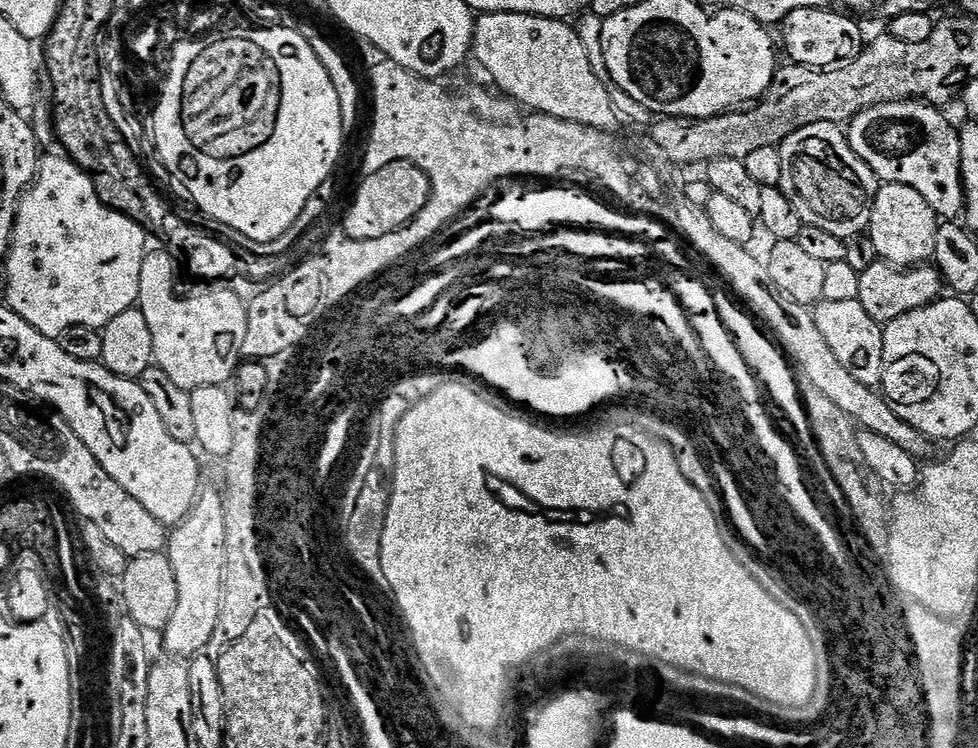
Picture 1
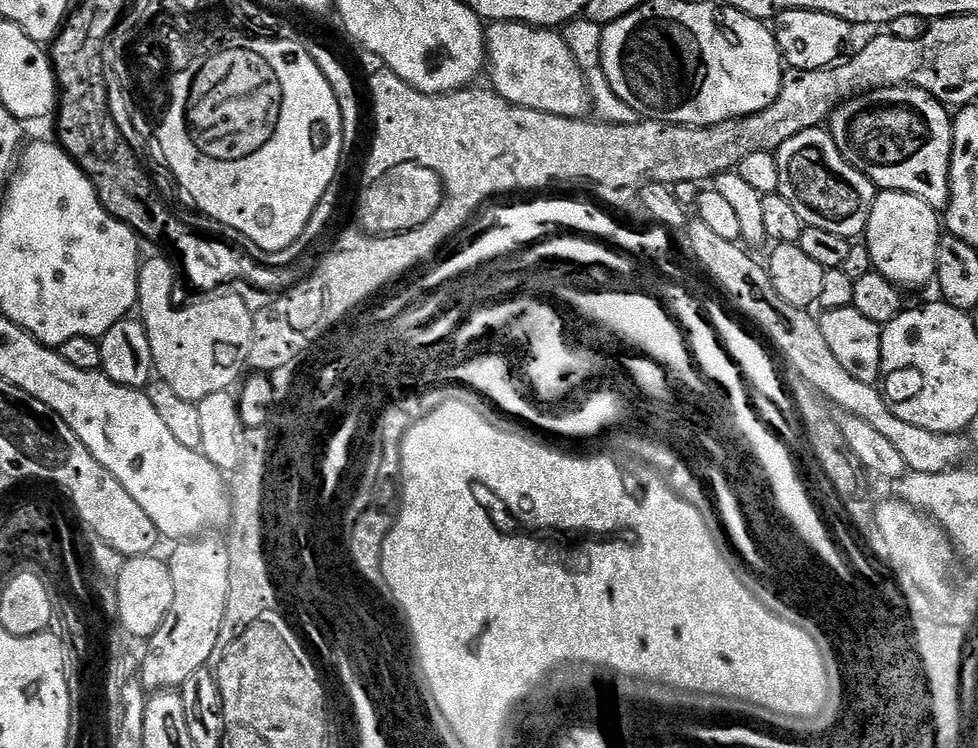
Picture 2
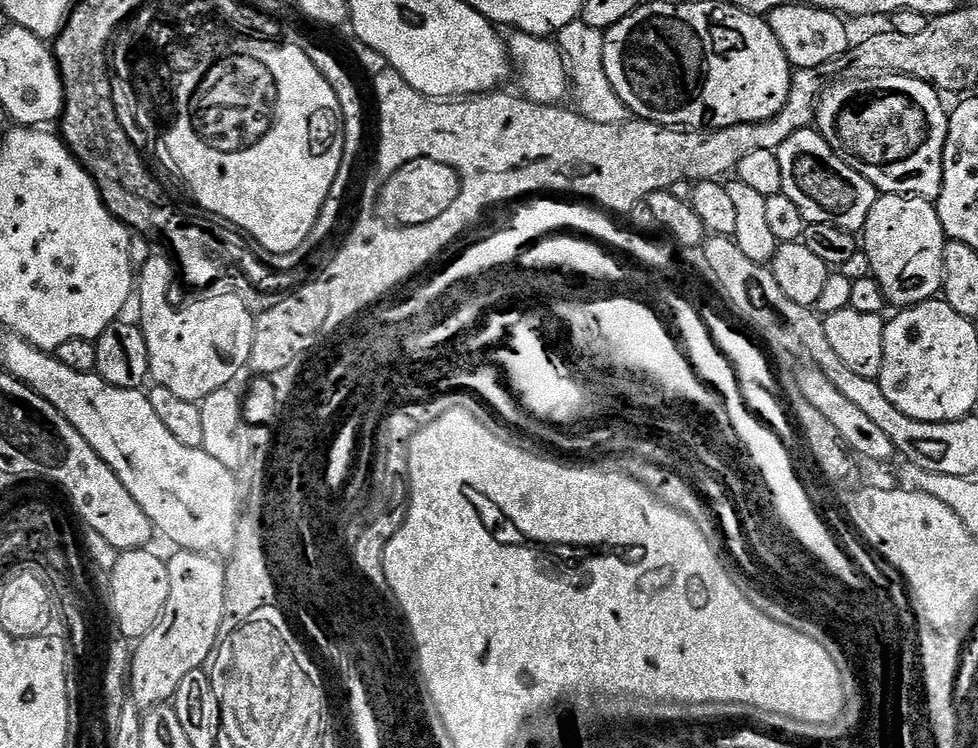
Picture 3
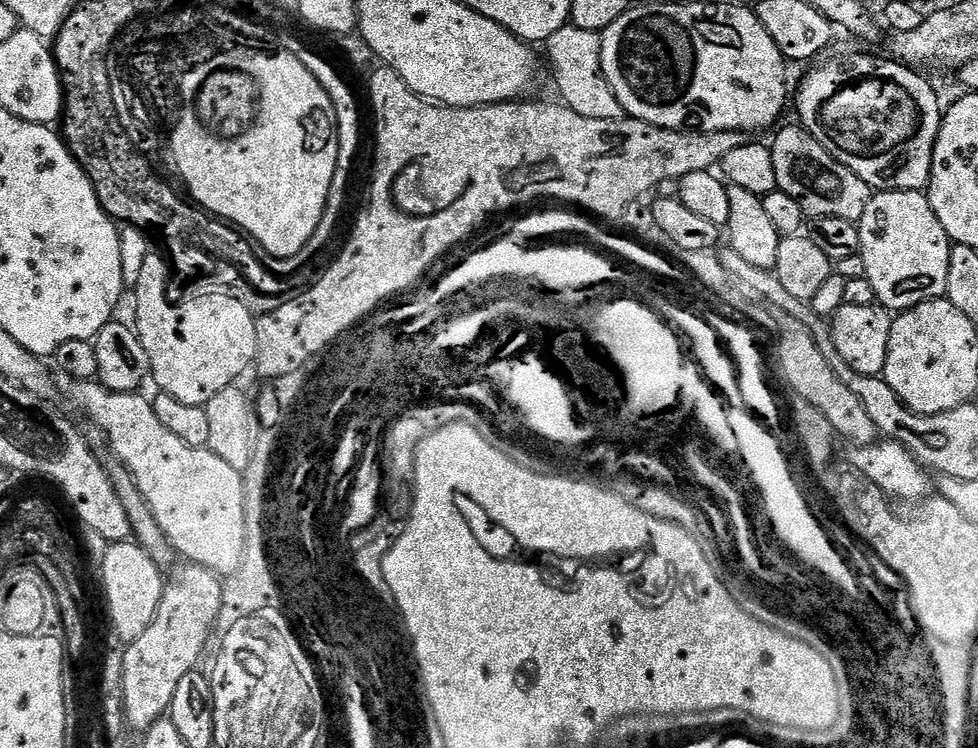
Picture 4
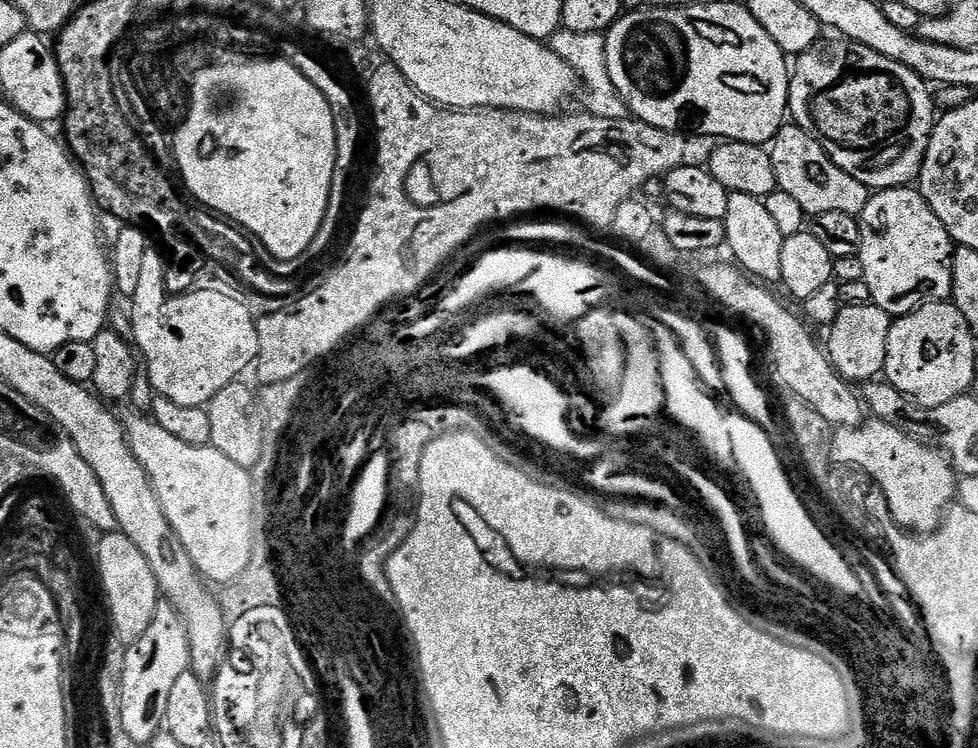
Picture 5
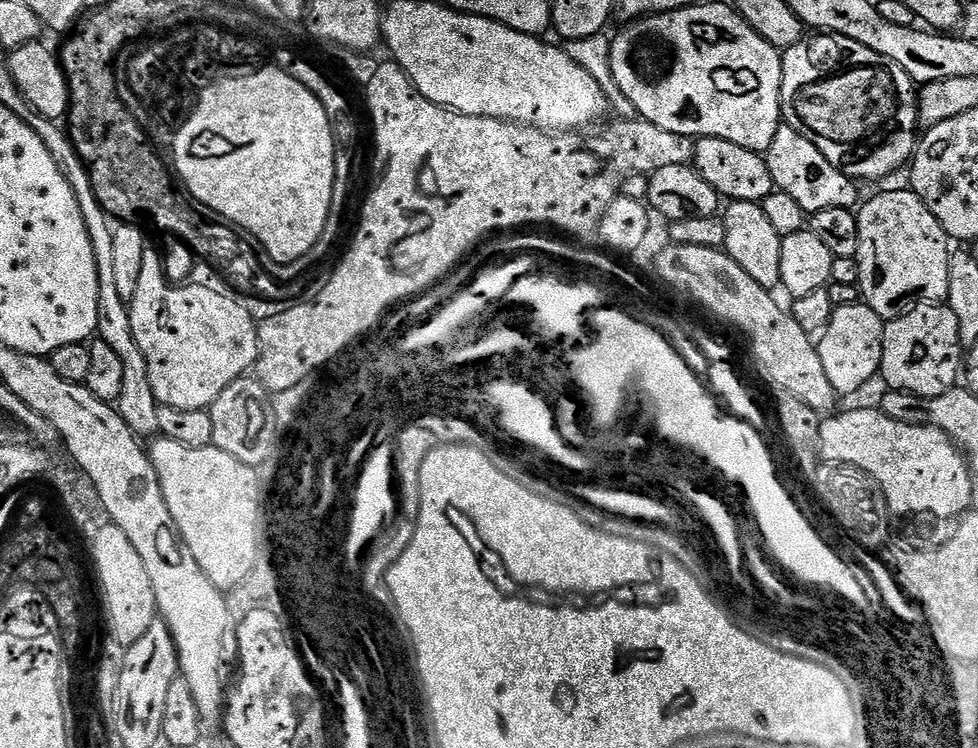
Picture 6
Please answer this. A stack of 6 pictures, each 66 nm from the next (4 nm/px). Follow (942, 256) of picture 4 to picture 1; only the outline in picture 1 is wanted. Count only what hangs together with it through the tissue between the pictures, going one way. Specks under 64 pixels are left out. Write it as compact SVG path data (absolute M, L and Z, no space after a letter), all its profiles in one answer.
M881 183L874 198L866 232L874 238L874 247L878 249L883 263L894 264L898 268L911 268L931 261L937 227L936 212L926 202L926 198L918 194L918 190L901 184Z

